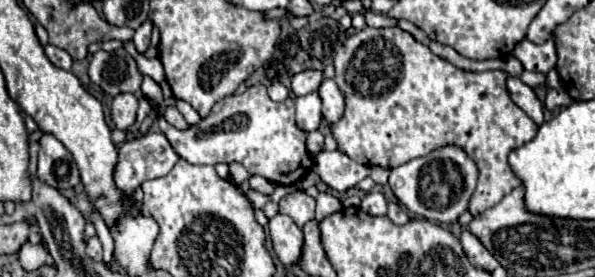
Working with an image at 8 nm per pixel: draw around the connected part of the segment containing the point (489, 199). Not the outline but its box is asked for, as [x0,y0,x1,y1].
[330,28,538,216]

